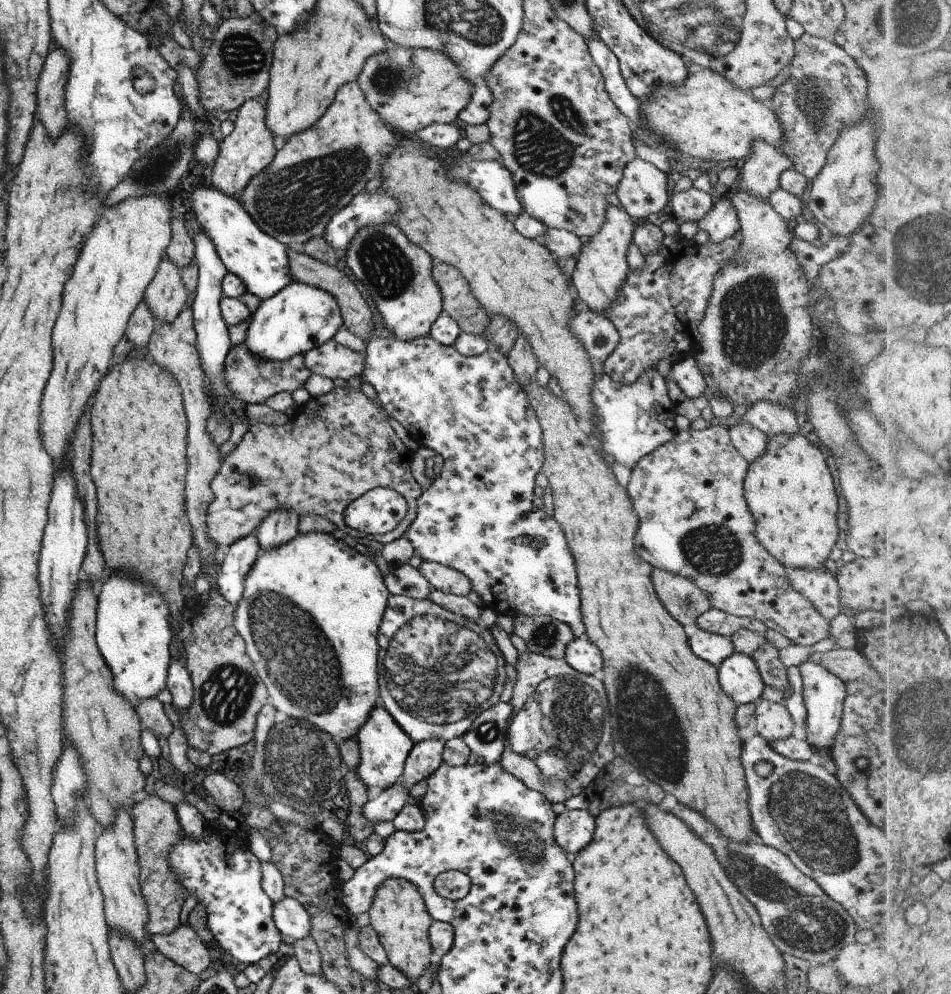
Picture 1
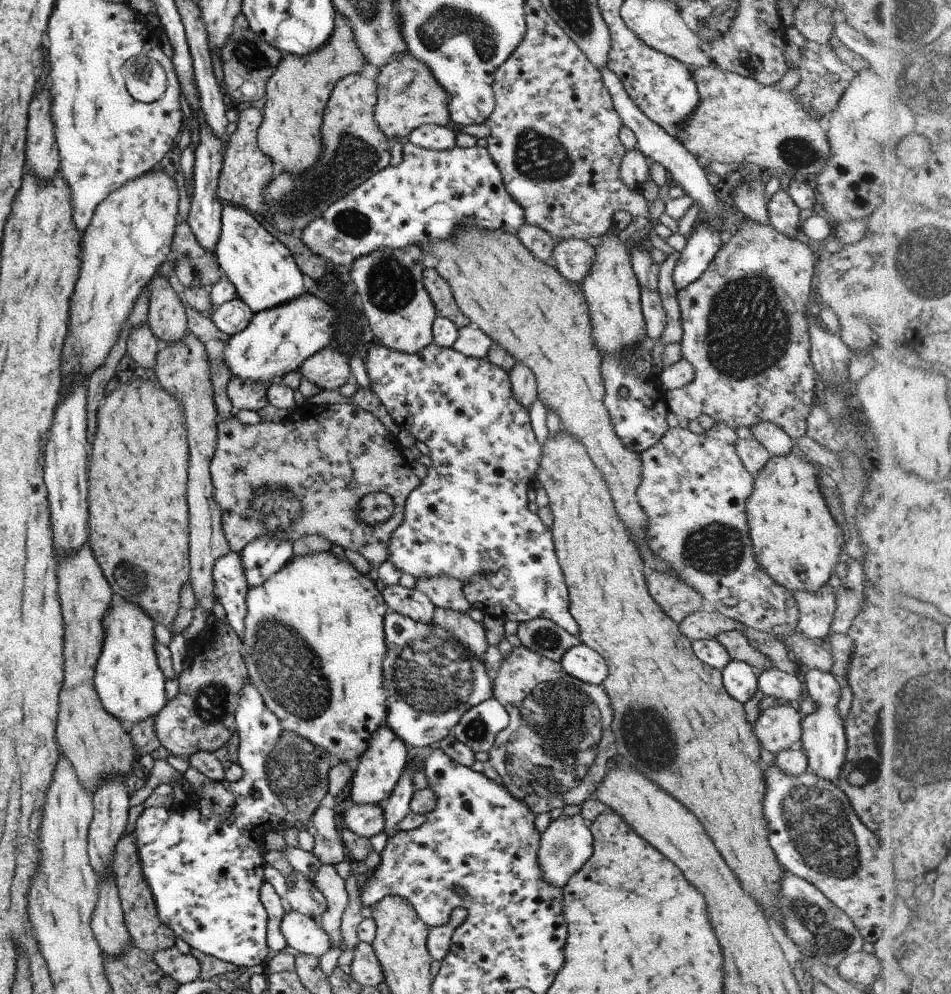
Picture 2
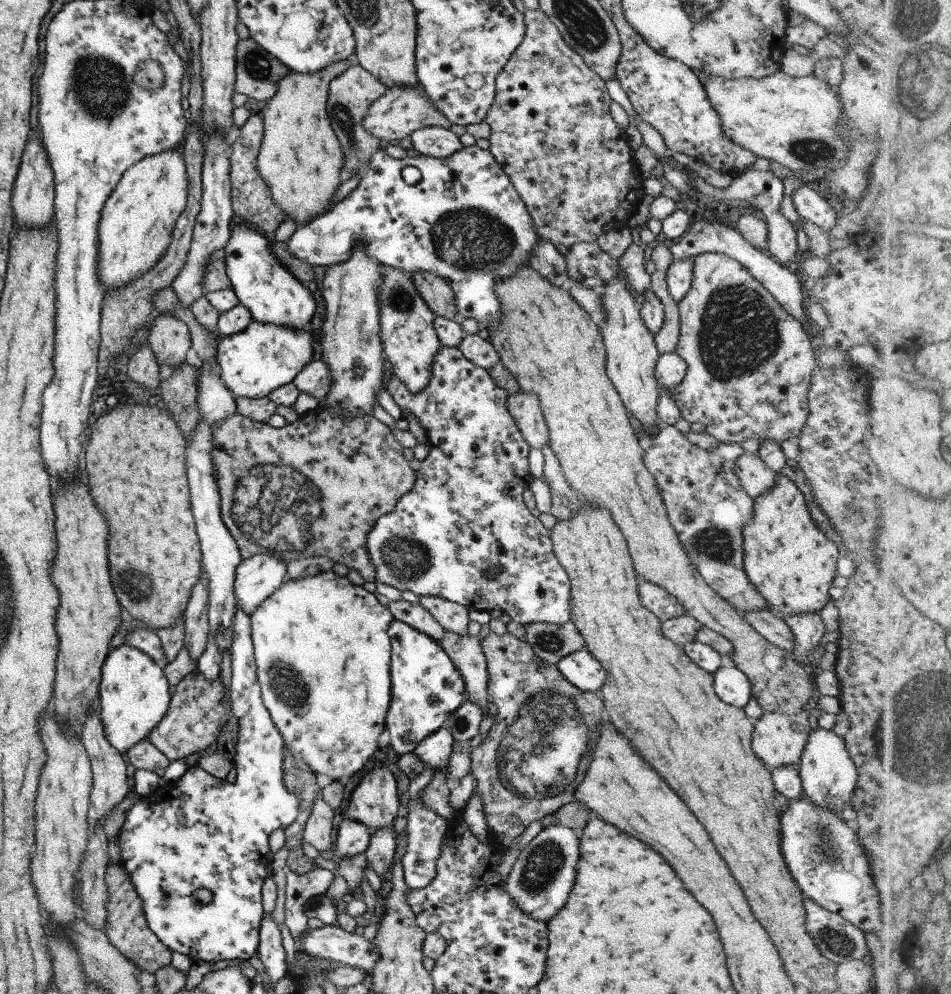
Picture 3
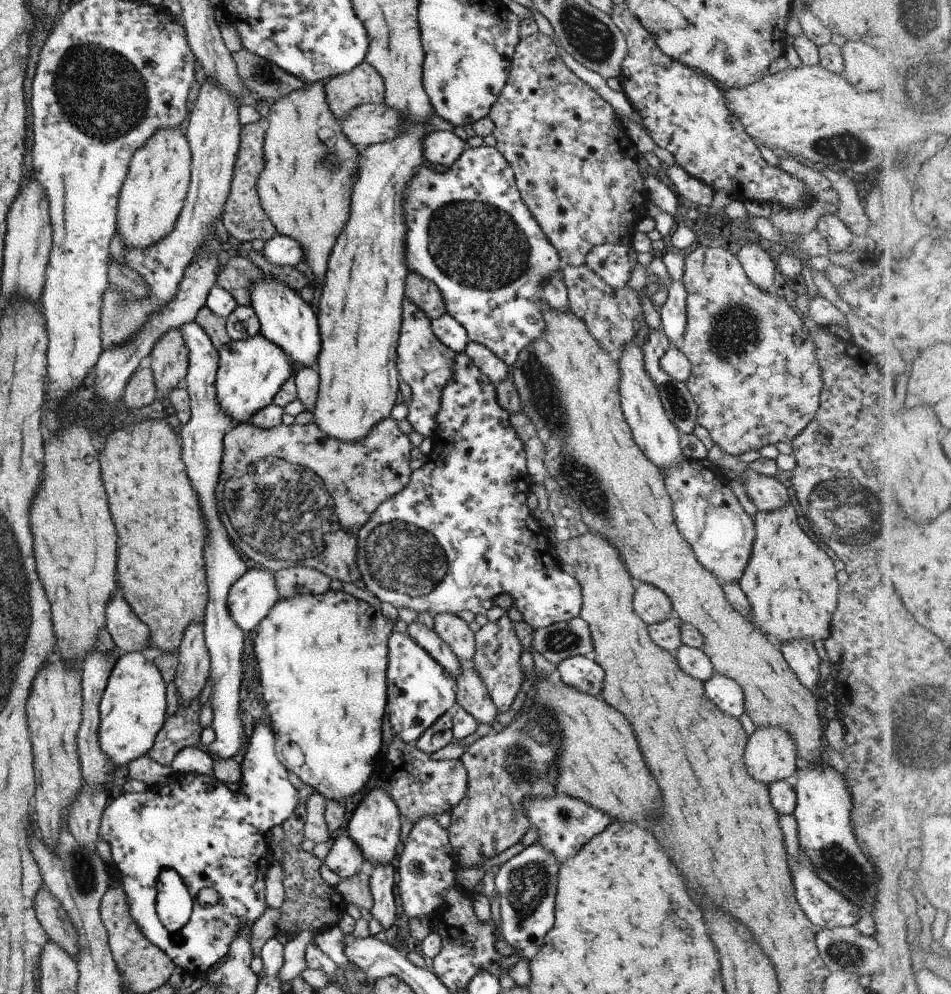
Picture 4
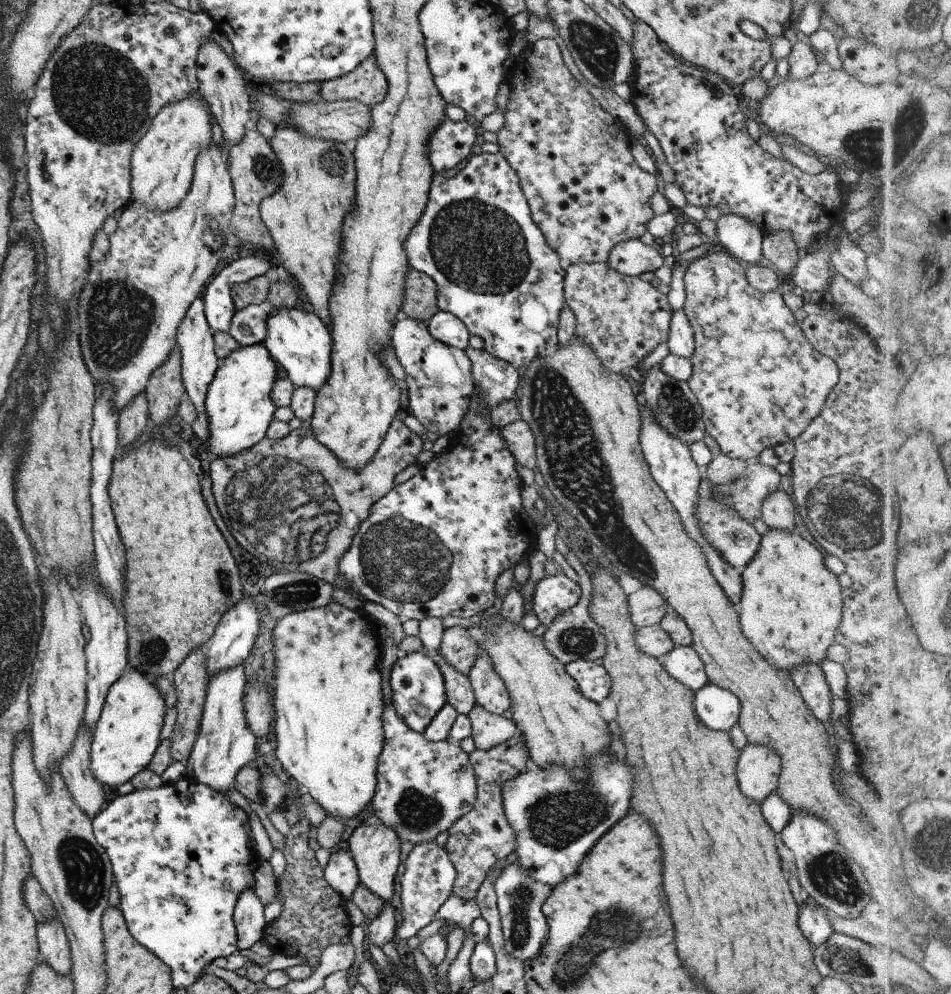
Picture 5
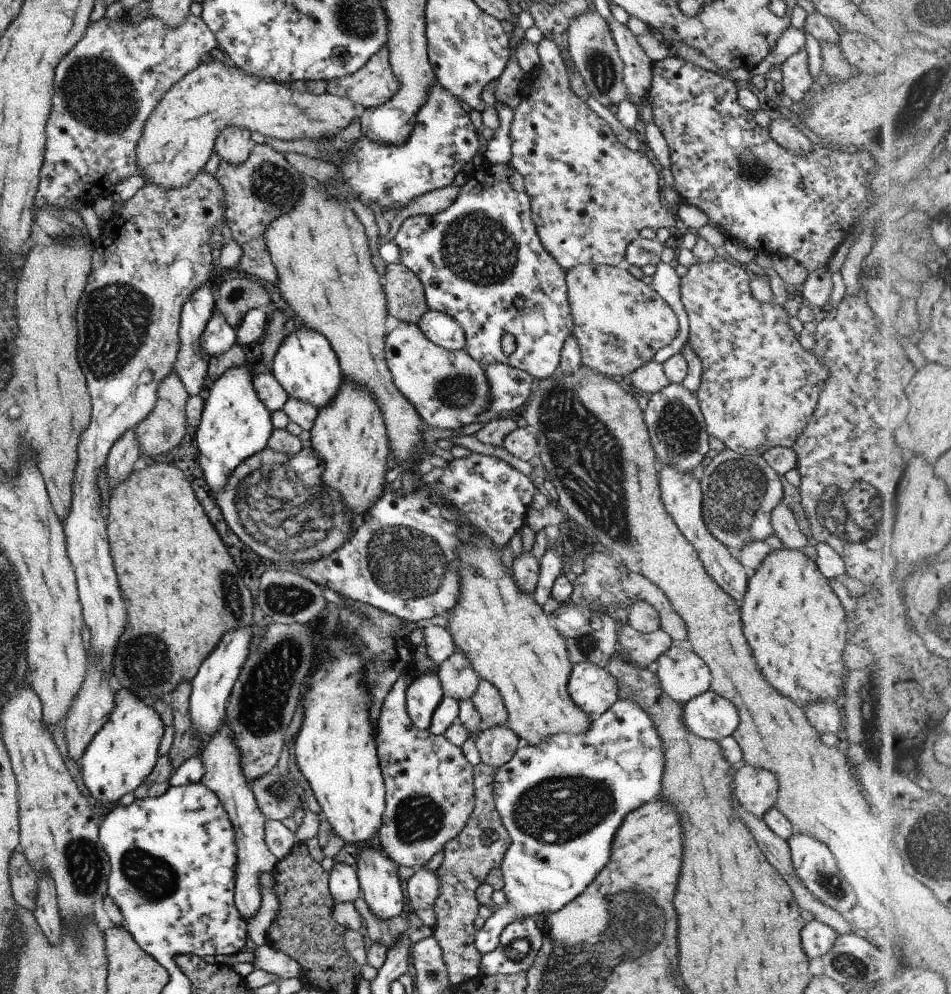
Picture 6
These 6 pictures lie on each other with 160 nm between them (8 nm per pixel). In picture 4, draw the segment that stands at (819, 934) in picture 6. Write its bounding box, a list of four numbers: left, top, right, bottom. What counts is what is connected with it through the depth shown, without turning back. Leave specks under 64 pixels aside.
[789,856,858,930]

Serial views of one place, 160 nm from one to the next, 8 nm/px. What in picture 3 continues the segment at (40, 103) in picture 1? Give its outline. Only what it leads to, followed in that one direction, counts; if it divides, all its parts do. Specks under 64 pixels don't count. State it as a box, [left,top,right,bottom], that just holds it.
[13,132,54,228]

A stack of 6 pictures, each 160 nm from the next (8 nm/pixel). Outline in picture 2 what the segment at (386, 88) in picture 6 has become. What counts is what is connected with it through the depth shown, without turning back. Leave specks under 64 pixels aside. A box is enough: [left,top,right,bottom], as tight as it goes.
[263,74,389,235]

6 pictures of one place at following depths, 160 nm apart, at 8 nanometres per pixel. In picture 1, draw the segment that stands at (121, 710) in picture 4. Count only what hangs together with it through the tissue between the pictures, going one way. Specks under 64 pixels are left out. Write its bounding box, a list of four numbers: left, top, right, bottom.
[94,572,173,708]

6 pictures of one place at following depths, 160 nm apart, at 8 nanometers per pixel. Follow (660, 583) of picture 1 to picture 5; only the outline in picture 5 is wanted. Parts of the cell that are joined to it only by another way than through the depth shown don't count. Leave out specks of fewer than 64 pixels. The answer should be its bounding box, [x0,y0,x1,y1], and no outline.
[626,586,665,629]

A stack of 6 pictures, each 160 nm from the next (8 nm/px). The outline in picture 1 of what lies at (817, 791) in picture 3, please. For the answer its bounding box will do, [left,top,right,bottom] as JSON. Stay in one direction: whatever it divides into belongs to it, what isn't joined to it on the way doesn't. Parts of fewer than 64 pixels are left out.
[797,662,845,750]

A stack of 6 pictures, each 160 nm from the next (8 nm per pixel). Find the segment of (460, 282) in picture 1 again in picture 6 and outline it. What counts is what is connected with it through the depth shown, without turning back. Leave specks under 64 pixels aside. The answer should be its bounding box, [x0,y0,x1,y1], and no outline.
[383,262,429,324]

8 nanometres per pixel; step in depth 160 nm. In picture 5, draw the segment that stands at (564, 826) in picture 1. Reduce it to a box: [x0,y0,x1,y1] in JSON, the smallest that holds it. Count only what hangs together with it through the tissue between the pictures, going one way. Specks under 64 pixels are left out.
[492,862,552,962]

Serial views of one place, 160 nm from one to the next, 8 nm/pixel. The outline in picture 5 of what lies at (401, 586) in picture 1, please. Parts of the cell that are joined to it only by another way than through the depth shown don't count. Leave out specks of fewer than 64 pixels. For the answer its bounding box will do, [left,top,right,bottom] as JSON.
[434,654,475,715]

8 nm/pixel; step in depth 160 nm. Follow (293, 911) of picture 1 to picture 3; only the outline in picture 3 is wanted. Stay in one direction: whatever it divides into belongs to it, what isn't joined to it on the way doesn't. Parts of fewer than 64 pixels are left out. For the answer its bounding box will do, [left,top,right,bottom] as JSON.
[298,925,377,974]

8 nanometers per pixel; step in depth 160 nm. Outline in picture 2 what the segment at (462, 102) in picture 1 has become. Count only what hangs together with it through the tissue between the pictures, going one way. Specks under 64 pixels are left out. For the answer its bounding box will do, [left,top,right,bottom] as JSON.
[373,52,449,138]

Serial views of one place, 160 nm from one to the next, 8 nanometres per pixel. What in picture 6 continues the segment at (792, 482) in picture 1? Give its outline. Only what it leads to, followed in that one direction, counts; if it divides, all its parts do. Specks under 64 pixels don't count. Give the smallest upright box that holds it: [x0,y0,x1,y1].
[739,547,846,705]

